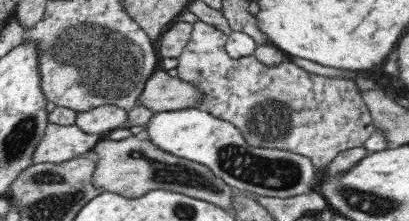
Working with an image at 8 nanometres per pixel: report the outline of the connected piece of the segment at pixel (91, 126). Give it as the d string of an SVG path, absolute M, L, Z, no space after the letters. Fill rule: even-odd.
M101 105L85 112L77 112L75 124L84 133L109 133L113 129L122 128L126 121L127 110L117 105Z

